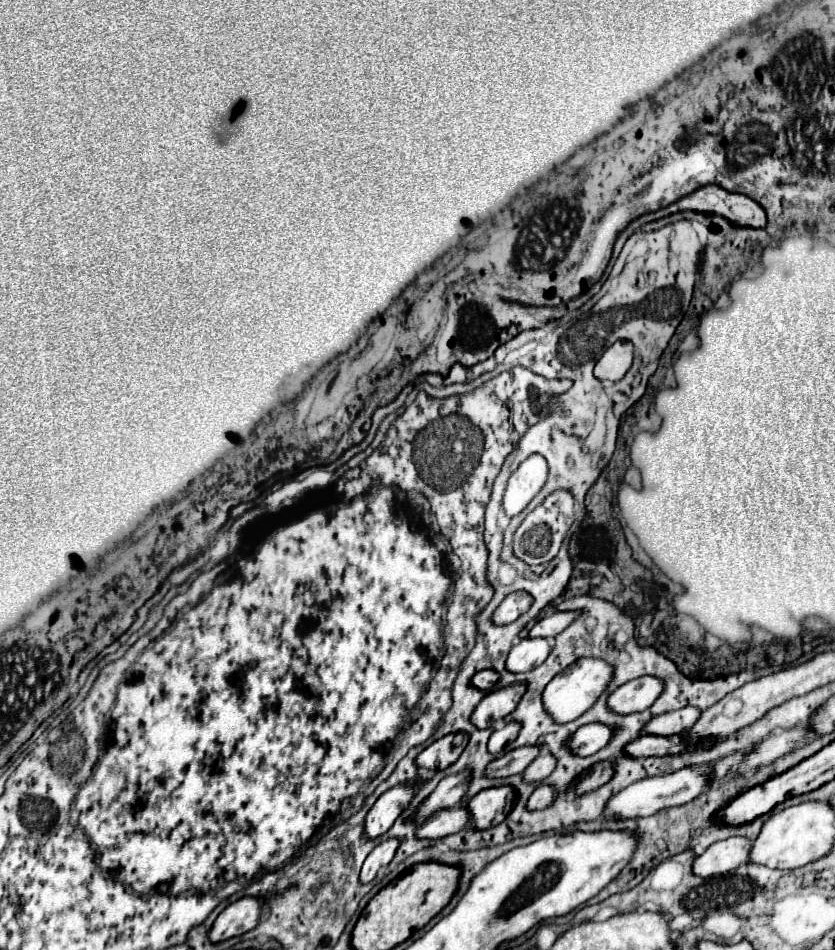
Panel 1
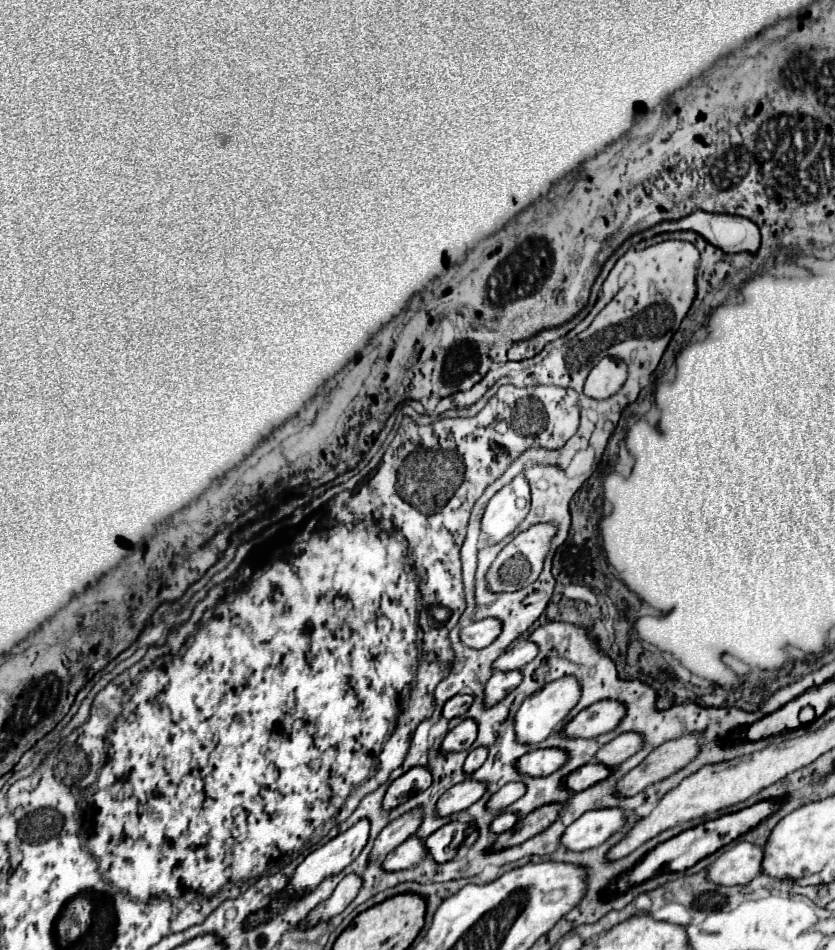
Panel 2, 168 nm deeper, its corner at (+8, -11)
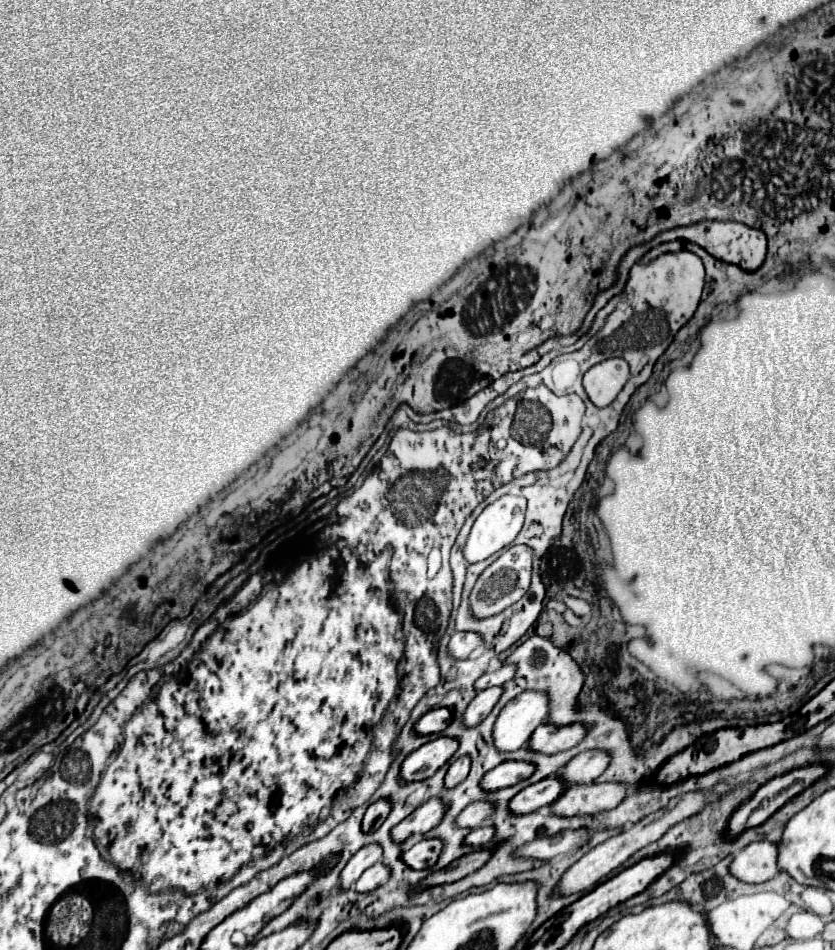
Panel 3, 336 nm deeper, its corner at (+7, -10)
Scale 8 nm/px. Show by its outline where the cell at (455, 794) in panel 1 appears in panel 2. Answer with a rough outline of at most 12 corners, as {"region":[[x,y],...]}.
{"region":[[420,808],[390,822],[374,840],[370,862],[384,860],[422,822]]}

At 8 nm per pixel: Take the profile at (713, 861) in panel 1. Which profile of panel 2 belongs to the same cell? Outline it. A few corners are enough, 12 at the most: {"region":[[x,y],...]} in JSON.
{"region":[[738,842],[708,866],[708,880],[748,884],[762,874],[764,852]]}

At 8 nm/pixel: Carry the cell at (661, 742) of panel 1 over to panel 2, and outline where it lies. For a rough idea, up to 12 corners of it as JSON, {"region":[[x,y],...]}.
{"region":[[580,766],[564,778],[562,788],[582,792],[604,780],[612,768]]}

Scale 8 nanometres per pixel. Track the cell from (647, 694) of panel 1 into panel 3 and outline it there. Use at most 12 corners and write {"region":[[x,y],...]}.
{"region":[[543,723],[529,747],[553,755],[581,743],[589,725]]}

